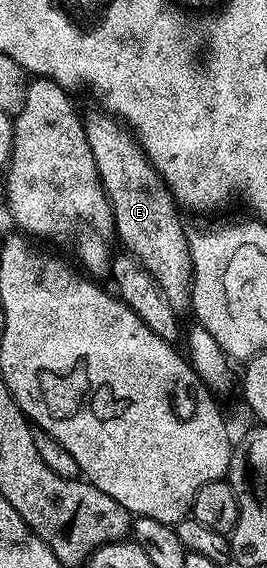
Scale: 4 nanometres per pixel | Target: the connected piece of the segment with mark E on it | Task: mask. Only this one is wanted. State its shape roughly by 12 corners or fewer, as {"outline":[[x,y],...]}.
{"outline":[[108,113],[88,149],[116,239],[178,313],[191,236],[142,146]]}

